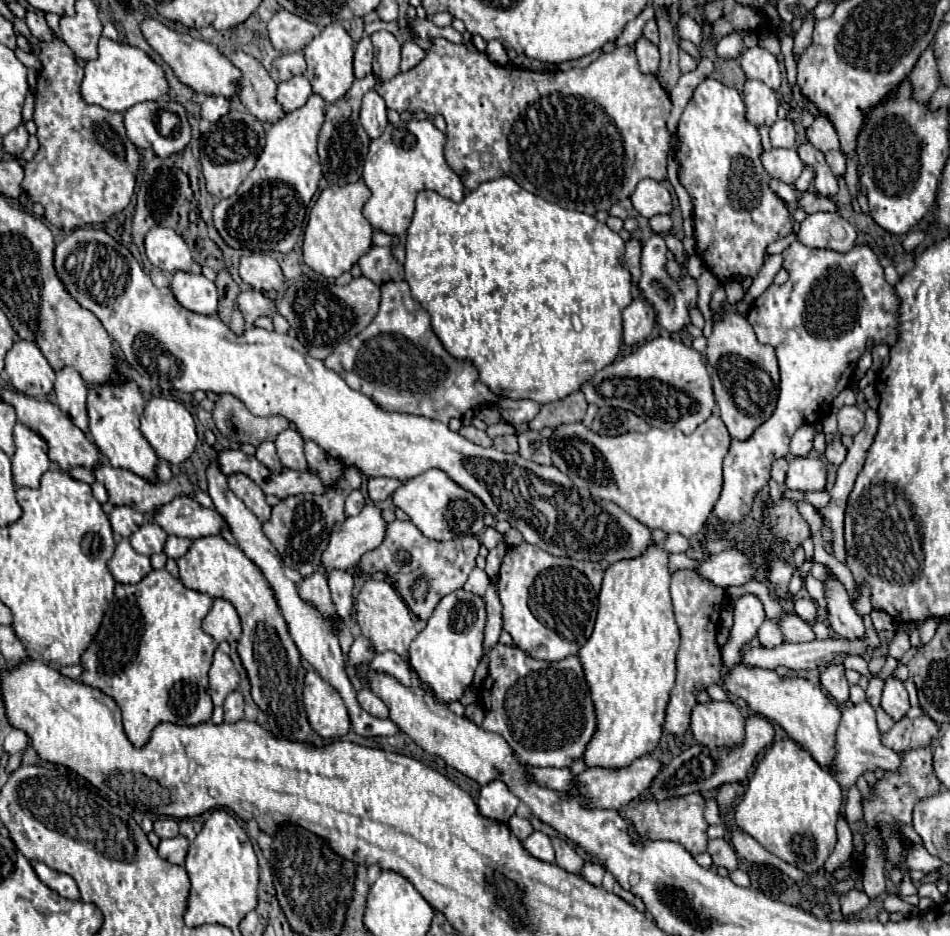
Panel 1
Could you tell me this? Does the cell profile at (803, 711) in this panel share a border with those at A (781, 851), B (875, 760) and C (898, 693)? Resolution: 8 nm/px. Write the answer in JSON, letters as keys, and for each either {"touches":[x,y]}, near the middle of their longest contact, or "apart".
{"A":{"touches":[808,752]},"B":{"touches":[835,739]},"C":"apart"}

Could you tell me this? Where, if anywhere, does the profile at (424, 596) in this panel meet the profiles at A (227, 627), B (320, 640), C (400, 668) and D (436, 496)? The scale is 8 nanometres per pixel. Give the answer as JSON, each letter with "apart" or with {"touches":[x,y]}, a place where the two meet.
{"A":"apart","B":"apart","C":"apart","D":{"touches":[433,538]}}

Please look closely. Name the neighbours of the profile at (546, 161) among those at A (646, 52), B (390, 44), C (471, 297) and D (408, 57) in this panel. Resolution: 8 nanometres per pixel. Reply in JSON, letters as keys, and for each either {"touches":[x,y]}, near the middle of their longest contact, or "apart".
{"A":{"touches":[639,64]},"B":{"touches":[390,78]},"C":{"touches":[533,193]},"D":{"touches":[416,65]}}

